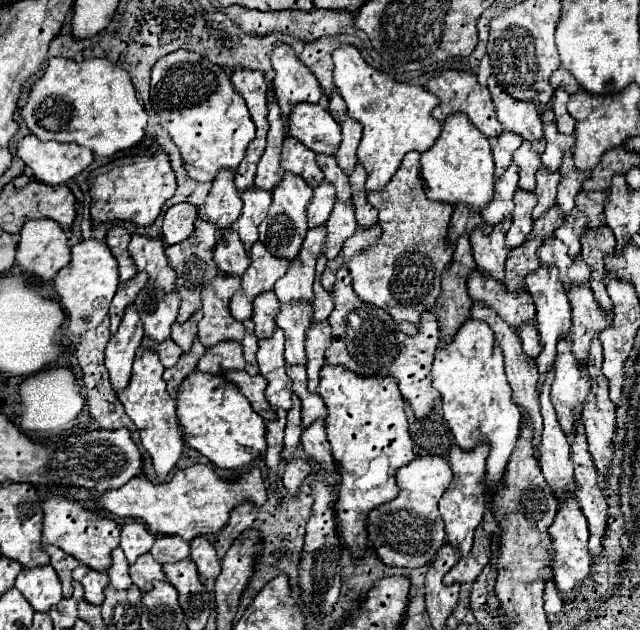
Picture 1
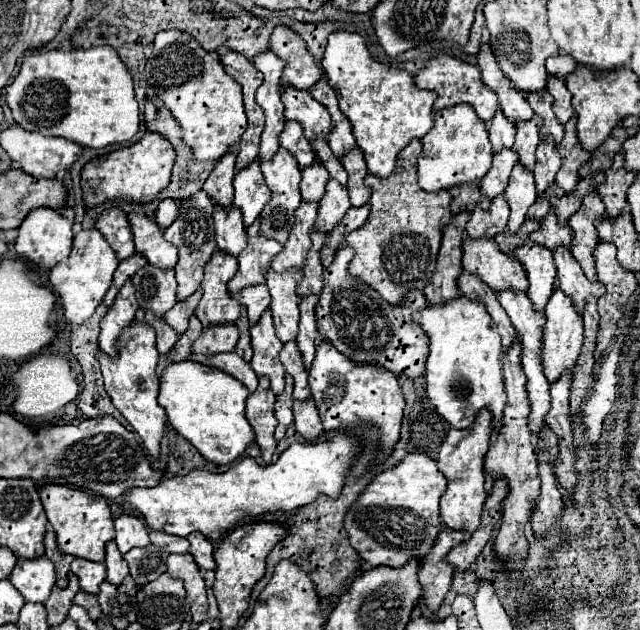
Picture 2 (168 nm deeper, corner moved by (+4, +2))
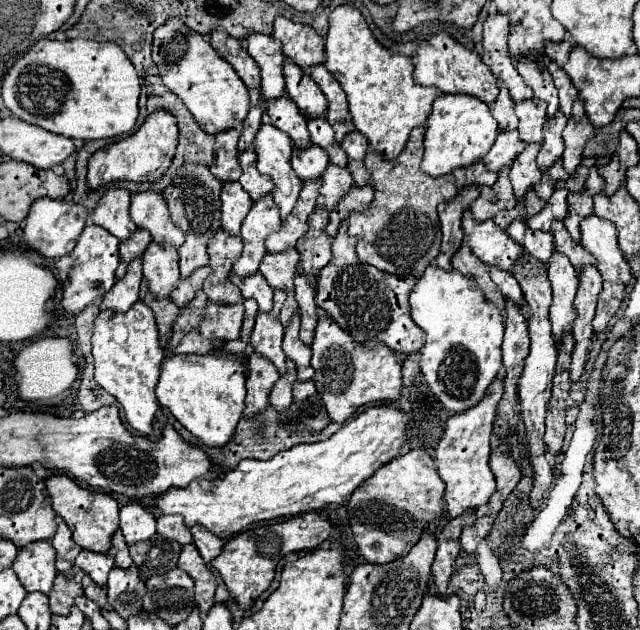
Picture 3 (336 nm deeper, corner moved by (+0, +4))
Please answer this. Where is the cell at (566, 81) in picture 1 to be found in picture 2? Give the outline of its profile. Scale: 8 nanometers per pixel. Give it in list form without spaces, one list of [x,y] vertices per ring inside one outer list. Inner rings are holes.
[[[558,54],[558,56],[550,56],[546,60],[546,70],[550,76],[556,76],[560,80],[564,80],[568,76],[568,72],[572,72],[576,68],[576,60],[572,60],[572,56],[568,54]]]

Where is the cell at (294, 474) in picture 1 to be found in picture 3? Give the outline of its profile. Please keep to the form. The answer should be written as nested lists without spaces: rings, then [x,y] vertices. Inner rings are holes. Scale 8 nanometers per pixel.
[[[366,408],[324,442],[294,444],[266,462],[242,460],[224,478],[196,478],[186,488],[170,488],[156,496],[154,510],[160,516],[180,514],[188,528],[204,526],[218,538],[228,540],[256,522],[298,516],[326,504],[342,504],[366,478],[400,454],[406,440],[406,422],[408,416],[398,408]]]

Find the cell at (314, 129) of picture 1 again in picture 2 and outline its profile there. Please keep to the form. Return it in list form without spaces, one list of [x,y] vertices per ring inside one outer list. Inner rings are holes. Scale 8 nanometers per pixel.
[[[284,88],[282,92],[284,116],[286,120],[296,120],[304,126],[304,136],[312,138],[326,138],[332,122],[328,110],[314,100],[310,92],[296,92],[296,88]]]

